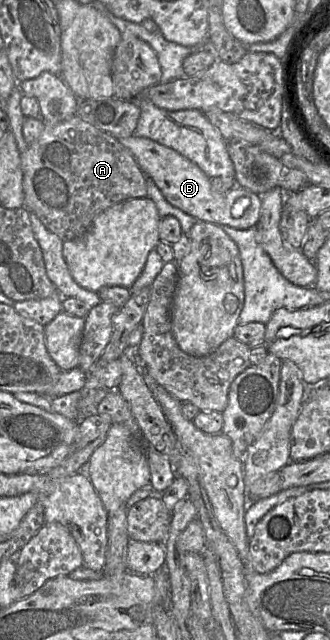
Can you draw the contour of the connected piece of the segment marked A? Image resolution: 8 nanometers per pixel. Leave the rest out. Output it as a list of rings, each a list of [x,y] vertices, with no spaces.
[[[75,115],[57,124],[45,124],[39,137],[20,154],[24,208],[33,212],[44,227],[62,242],[83,235],[94,219],[110,207],[131,199],[147,198],[146,175],[132,153],[118,139]]]

